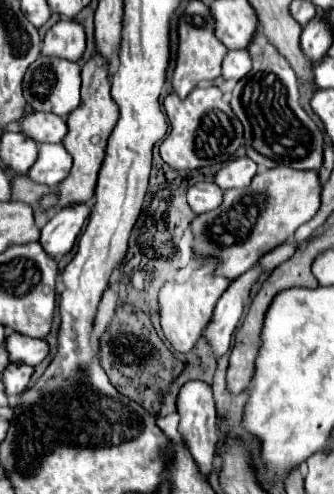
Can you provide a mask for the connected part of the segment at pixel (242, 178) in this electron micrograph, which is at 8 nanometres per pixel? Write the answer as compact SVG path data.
M240 156L240 158L230 160L226 166L222 166L218 174L214 176L214 182L222 190L246 188L250 180L254 178L254 174L256 174L256 164L248 156Z

